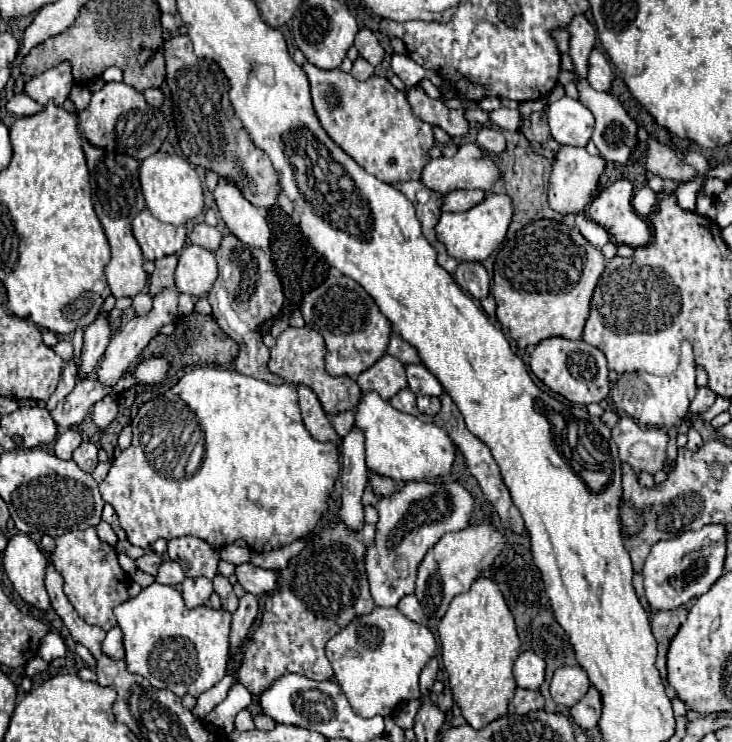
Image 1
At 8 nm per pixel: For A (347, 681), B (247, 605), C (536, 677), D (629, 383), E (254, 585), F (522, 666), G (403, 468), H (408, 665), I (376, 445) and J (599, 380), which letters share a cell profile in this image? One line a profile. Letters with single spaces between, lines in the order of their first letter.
A H
B
C F
D
E
G I
J

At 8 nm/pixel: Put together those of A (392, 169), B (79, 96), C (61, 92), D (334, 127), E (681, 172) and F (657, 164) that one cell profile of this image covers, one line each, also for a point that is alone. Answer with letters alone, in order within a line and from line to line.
A D
B
C
E F

